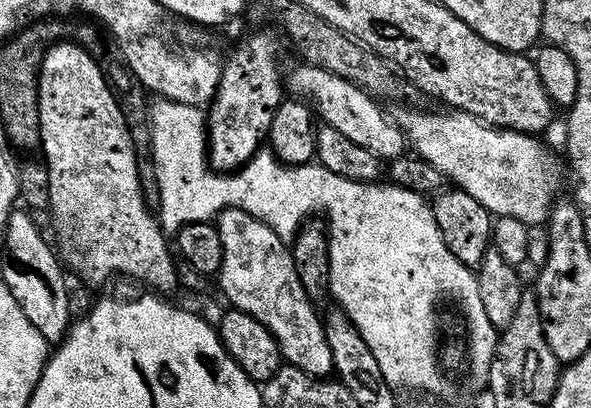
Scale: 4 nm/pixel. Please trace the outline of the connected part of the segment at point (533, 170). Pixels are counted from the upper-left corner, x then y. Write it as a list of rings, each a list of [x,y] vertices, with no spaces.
[[[405,108],[401,113],[396,113],[396,122],[405,132],[412,151],[435,166],[448,181],[454,180],[460,191],[471,194],[471,198],[475,198],[475,202],[479,202],[479,206],[483,206],[493,217],[515,218],[528,226],[544,225],[550,219],[559,200],[557,195],[561,192],[560,158],[548,152],[537,141],[540,139],[536,135],[494,128],[465,112],[445,112],[420,112],[417,108]]]

